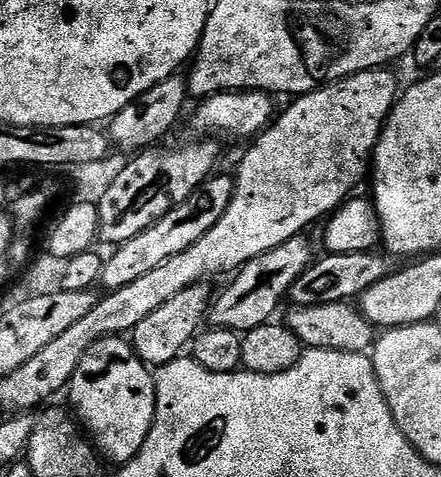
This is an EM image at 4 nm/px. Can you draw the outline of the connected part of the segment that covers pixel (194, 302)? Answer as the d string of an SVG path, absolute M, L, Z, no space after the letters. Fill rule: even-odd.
M208 283L193 284L183 294L175 294L171 302L159 306L159 310L147 314L139 326L135 326L131 333L131 343L133 349L137 351L137 357L143 363L152 366L154 369L161 368L169 364L172 360L178 359L181 352L192 345L198 332L202 331L207 317L211 311L211 296L209 300ZM202 323L202 324L201 324Z

